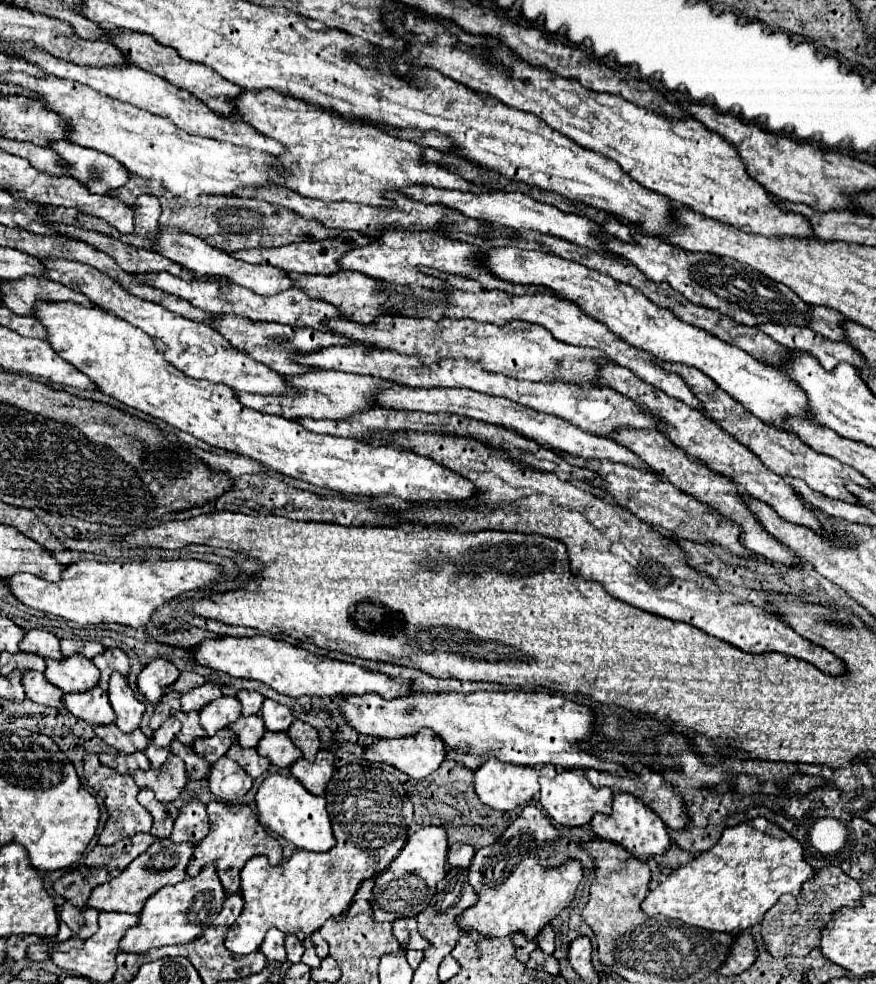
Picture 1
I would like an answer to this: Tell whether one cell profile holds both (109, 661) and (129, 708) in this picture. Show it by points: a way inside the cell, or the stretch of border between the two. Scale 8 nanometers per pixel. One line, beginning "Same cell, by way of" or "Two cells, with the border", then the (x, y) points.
Two cells, with the border (108, 692), (109, 681), (111, 675), (114, 674), (114, 672), (119, 672), (121, 675), (124, 675), (127, 678)

